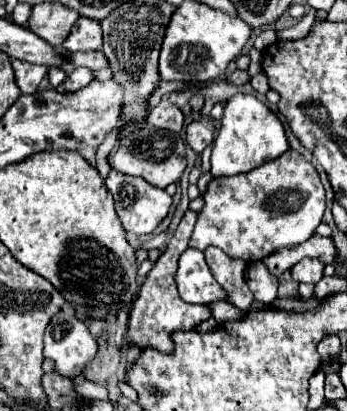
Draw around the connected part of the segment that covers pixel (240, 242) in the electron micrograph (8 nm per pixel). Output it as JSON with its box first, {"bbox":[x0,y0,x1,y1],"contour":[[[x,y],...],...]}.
{"bbox":[189,149,327,263],"contour":[[[289,149],[281,157],[267,161],[249,173],[213,179],[207,187],[203,201],[205,201],[205,207],[197,217],[189,247],[205,251],[209,245],[215,245],[223,249],[229,257],[251,263],[251,261],[261,261],[263,257],[267,257],[277,249],[295,247],[307,241],[315,233],[317,225],[323,221],[327,197],[317,169],[301,153]]]}

